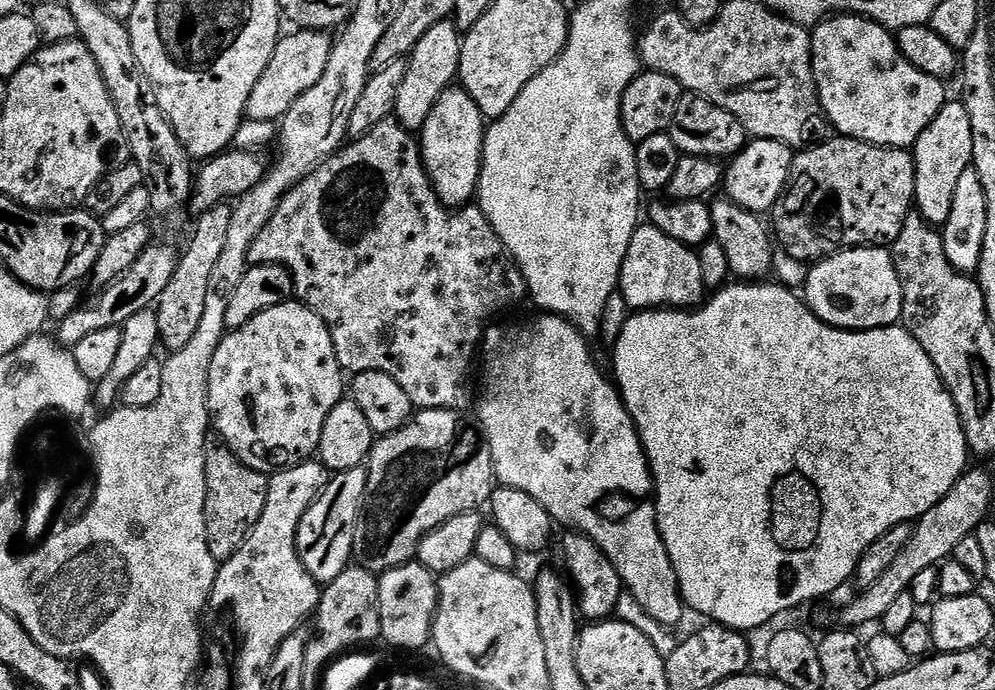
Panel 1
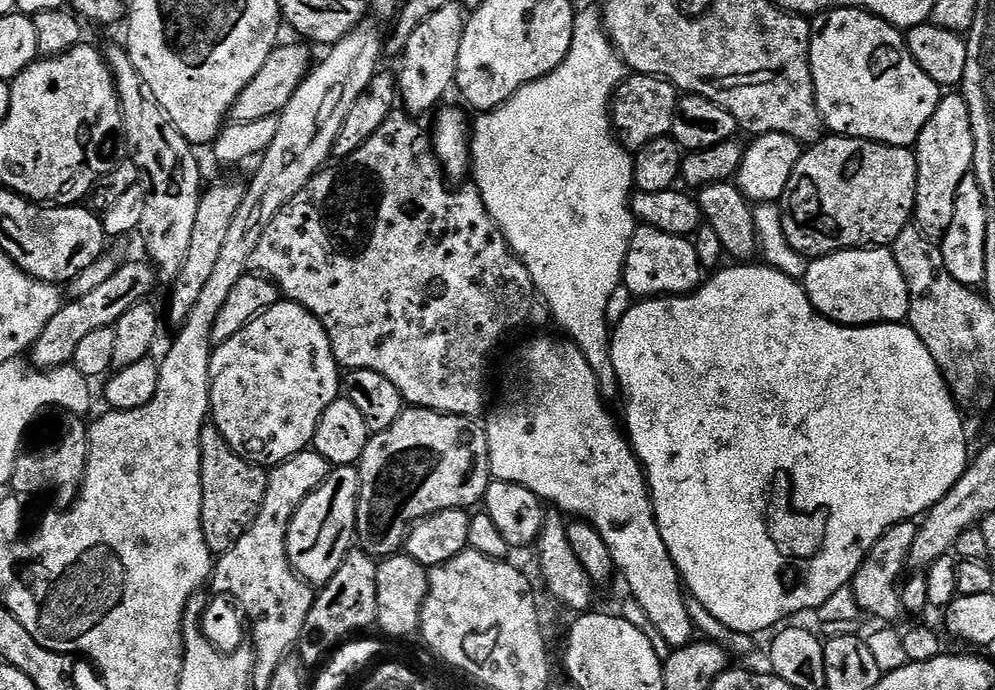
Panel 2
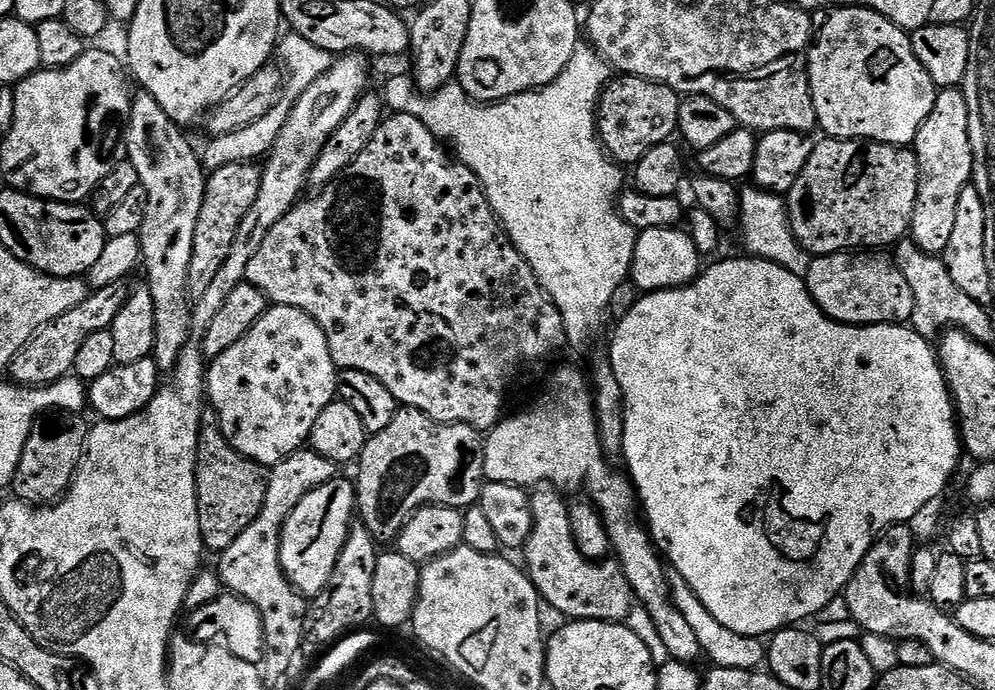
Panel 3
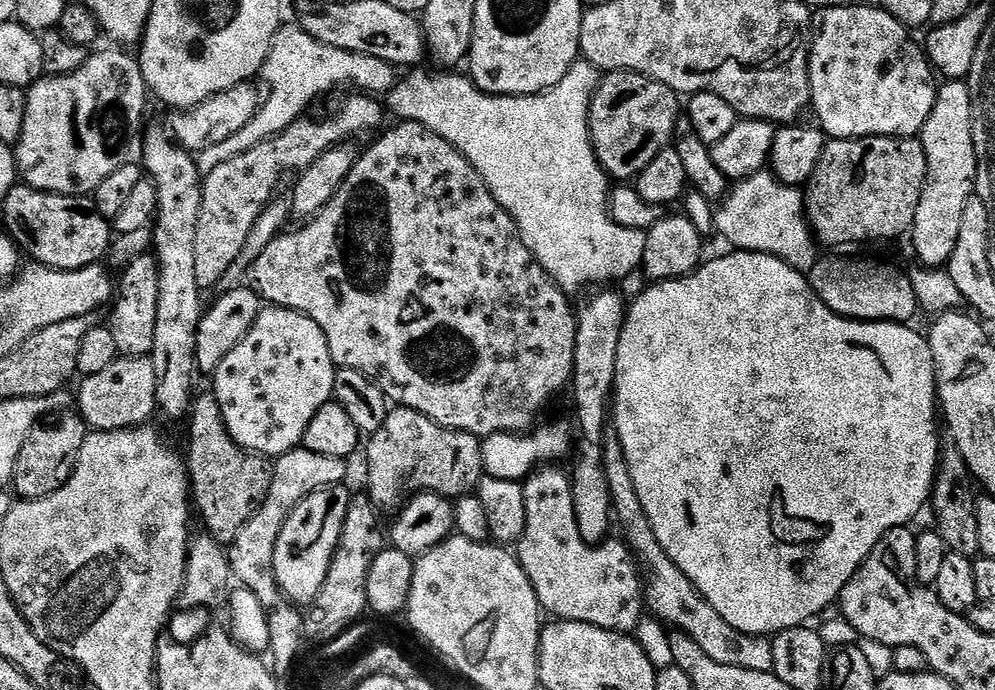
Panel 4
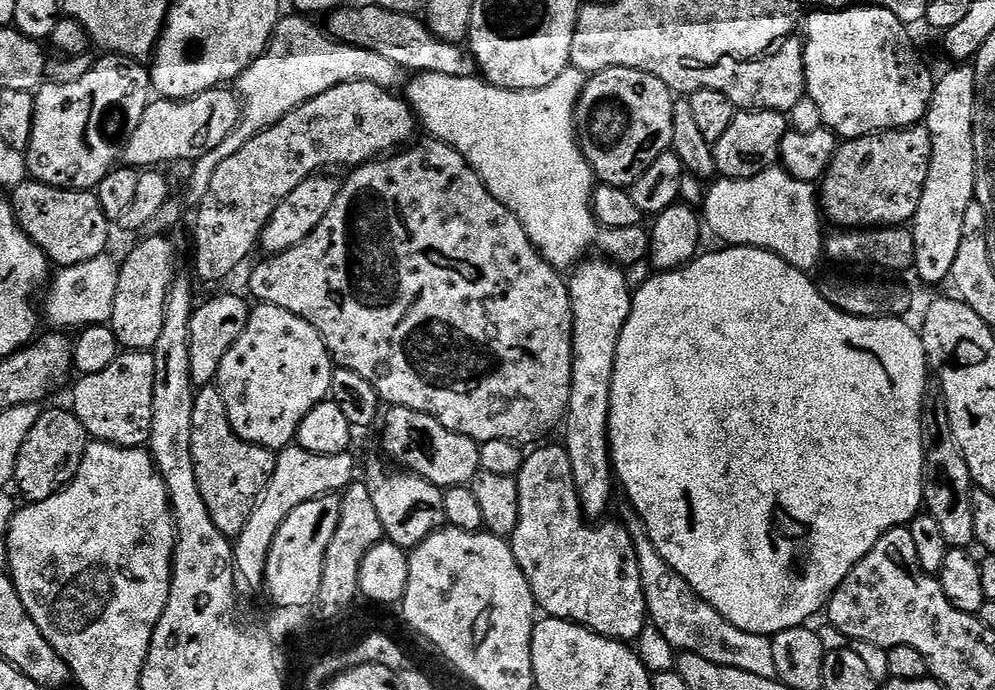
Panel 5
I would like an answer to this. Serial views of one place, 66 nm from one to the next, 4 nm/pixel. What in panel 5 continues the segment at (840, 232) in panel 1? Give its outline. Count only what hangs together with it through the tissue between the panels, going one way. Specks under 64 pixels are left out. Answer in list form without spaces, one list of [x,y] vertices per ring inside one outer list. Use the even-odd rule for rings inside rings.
[[[913,126],[910,128],[889,128],[886,132],[874,132],[870,136],[860,136],[856,140],[844,140],[839,145],[830,162],[830,166],[824,172],[823,180],[818,184],[819,211],[823,219],[840,230],[859,230],[862,228],[895,228],[907,225],[918,210],[918,202],[922,202],[922,190],[926,186],[926,174],[930,174],[930,134],[927,127]]]

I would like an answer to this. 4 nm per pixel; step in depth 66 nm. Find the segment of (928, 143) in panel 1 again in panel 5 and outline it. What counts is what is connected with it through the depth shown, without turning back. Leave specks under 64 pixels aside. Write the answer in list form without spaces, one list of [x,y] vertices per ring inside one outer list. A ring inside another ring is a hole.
[[[964,62],[952,66],[944,77],[937,79],[932,86],[932,101],[928,107],[926,127],[930,134],[930,174],[926,174],[926,186],[922,190],[922,202],[910,221],[910,231],[914,238],[914,272],[928,284],[940,284],[952,275],[954,257],[962,242],[962,222],[966,210],[976,198],[976,159],[974,158],[974,110],[976,109],[976,69],[971,63]]]

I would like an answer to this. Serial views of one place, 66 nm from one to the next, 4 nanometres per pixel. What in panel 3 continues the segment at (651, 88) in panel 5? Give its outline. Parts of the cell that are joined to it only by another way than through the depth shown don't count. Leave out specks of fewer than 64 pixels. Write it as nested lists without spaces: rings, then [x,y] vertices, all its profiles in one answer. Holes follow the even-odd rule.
[[[623,74],[609,79],[604,93],[600,96],[598,109],[598,135],[605,152],[621,166],[635,166],[642,158],[642,154],[646,154],[646,150],[659,144],[669,143],[678,132],[676,123],[678,122],[681,99],[681,93],[676,92],[670,86],[660,84],[657,80],[647,80]]]

